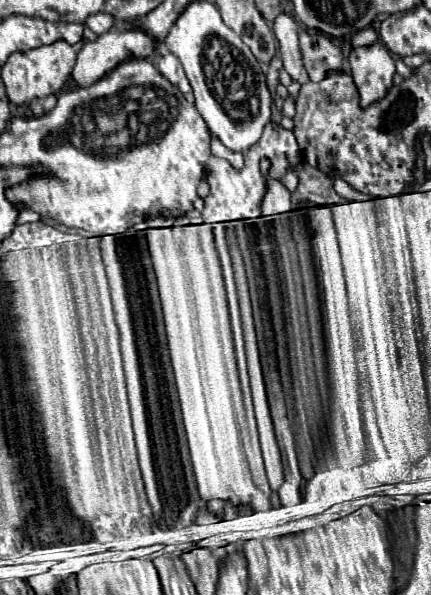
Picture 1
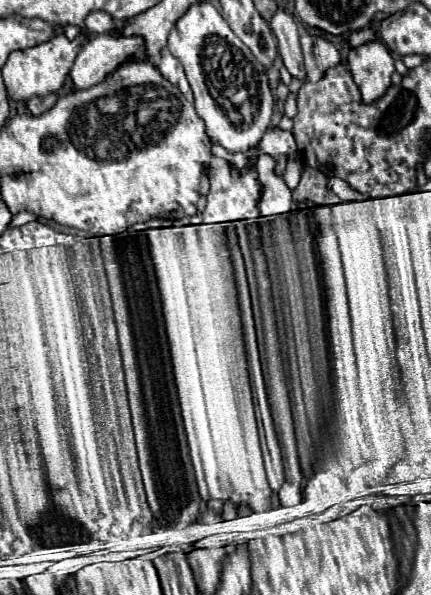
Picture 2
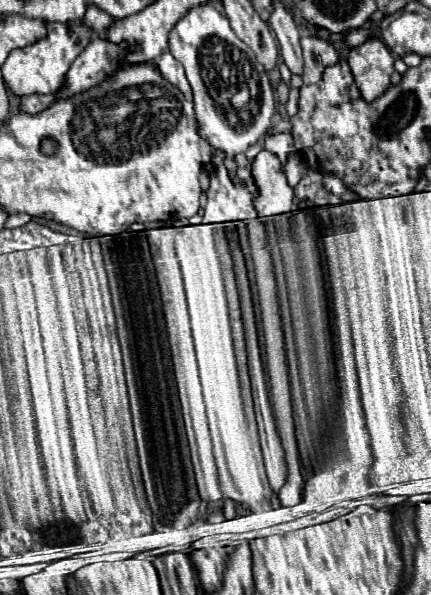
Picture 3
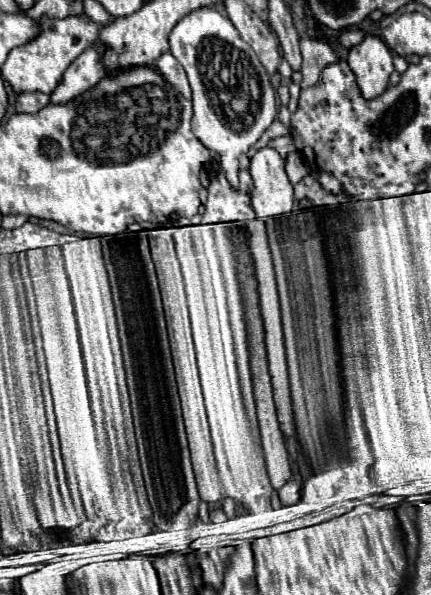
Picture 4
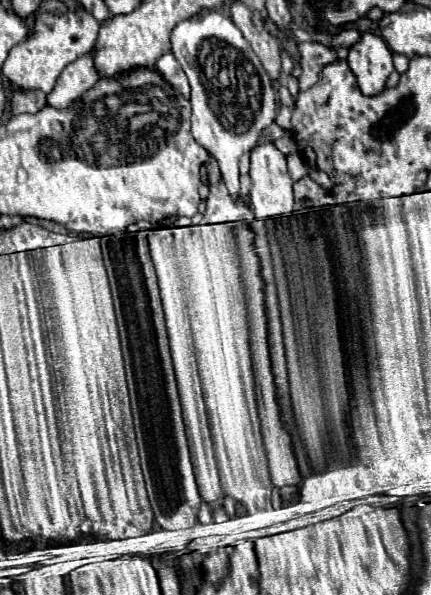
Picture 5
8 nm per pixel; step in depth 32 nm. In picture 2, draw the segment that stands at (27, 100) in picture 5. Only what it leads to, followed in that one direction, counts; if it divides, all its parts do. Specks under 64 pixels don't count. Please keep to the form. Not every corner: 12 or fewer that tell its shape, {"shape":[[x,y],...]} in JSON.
{"shape":[[56,94],[30,98],[28,110],[34,116],[44,114],[56,104]]}

